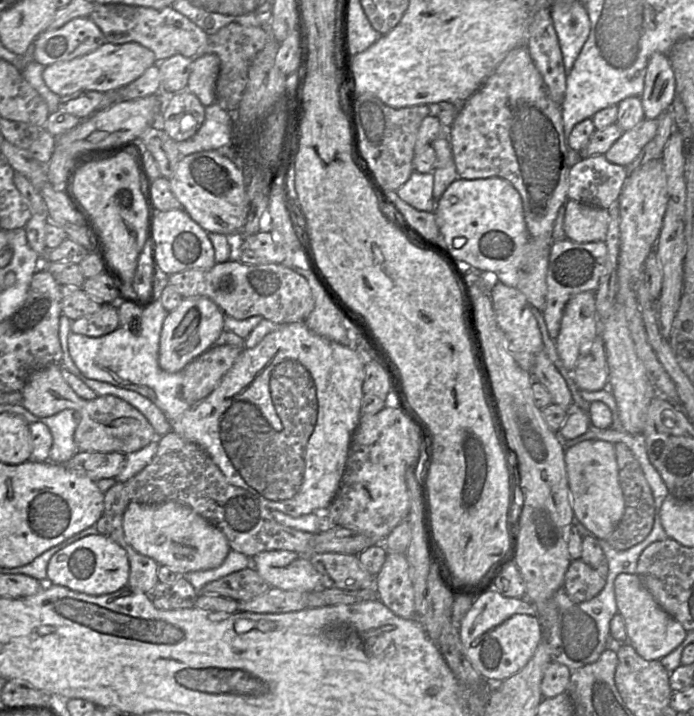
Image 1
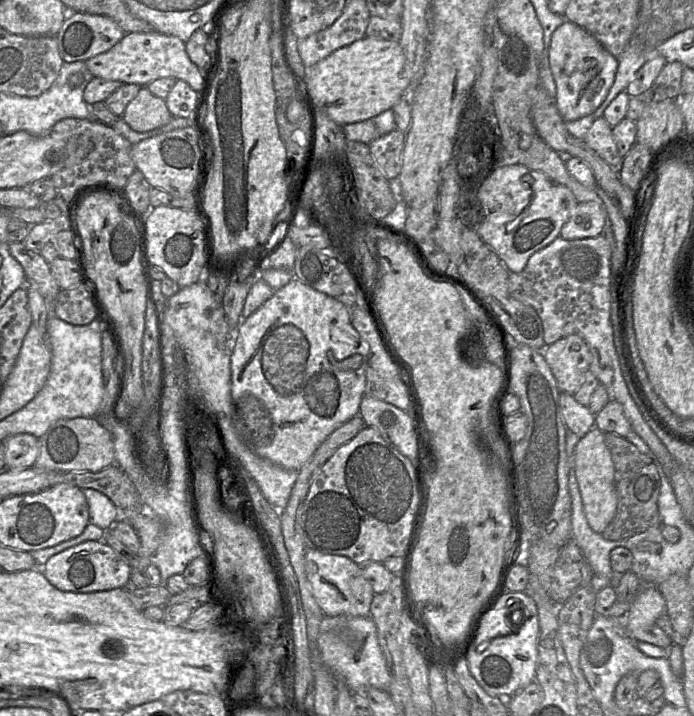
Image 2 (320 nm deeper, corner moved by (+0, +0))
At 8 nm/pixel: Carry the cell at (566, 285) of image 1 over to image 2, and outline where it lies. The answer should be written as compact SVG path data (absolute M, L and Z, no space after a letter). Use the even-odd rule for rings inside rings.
M604 235L574 240L565 240L558 236L549 245L531 255L523 271L509 273L509 291L514 298L536 311L542 322L545 345L551 345L571 334L583 338L591 354L589 370L607 389L610 399L622 406L632 430L649 446L661 465L669 466L671 471L673 456L643 418L621 372L610 322L610 245Z

